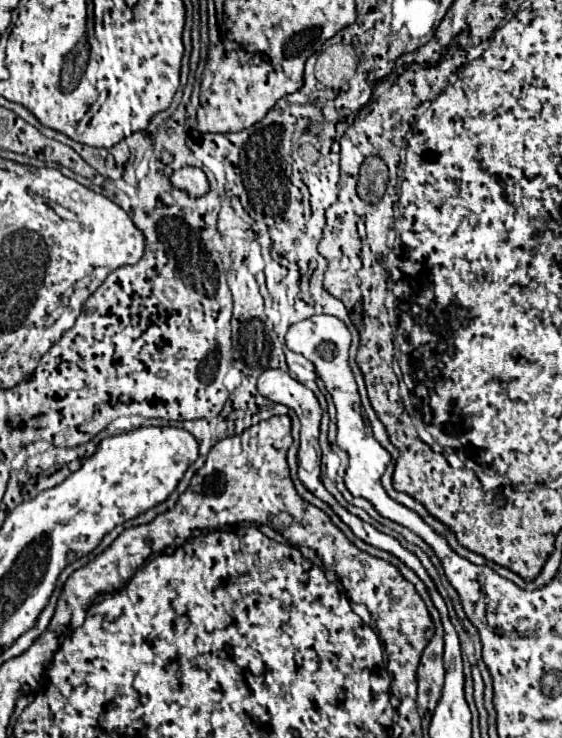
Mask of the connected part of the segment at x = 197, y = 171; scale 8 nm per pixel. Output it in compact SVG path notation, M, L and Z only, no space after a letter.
M187 166L187 168L175 170L169 176L169 182L171 182L173 188L187 192L189 198L201 198L209 190L209 180L207 180L207 176L205 176L205 172L201 168Z

